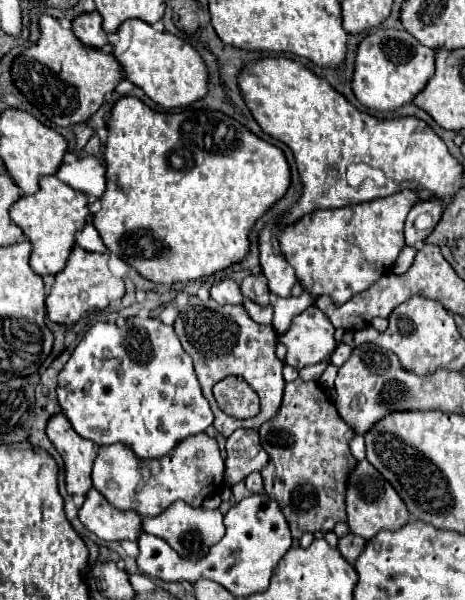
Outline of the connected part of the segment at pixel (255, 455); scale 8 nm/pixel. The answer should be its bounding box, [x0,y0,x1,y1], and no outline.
[226,430,268,486]

